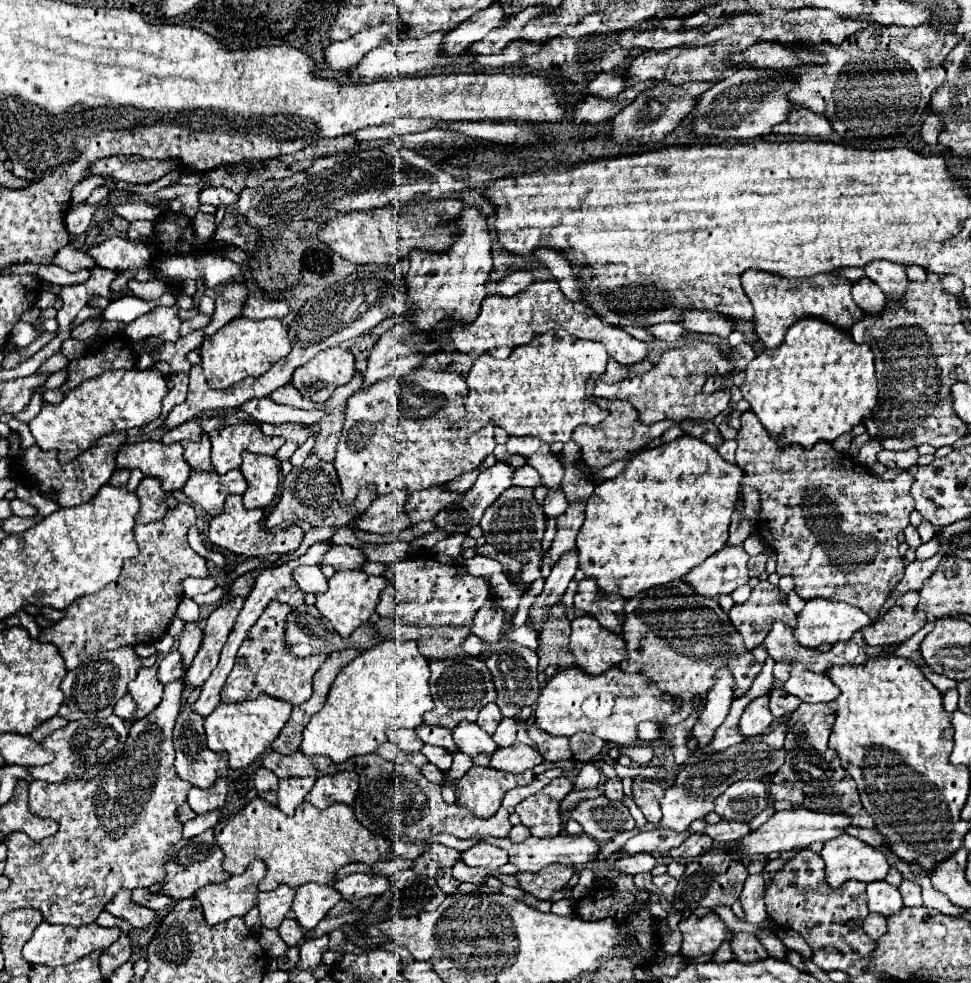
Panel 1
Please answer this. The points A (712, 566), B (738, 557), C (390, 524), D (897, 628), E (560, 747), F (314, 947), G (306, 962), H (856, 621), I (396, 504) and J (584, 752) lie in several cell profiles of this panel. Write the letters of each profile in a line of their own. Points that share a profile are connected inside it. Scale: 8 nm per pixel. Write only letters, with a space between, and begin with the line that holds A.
A B
C I
D
E
F G
H
J

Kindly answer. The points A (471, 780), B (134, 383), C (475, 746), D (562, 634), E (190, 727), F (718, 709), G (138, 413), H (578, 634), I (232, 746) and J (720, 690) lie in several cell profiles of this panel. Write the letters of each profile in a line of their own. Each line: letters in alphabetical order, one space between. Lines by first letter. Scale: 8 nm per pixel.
A
B G
C
D
E
F J
H
I

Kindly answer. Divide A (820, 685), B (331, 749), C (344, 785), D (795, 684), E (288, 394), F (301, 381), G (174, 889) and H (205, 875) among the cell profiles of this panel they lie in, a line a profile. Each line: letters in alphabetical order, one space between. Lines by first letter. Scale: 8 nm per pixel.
A D
B
C
E
F
G H

